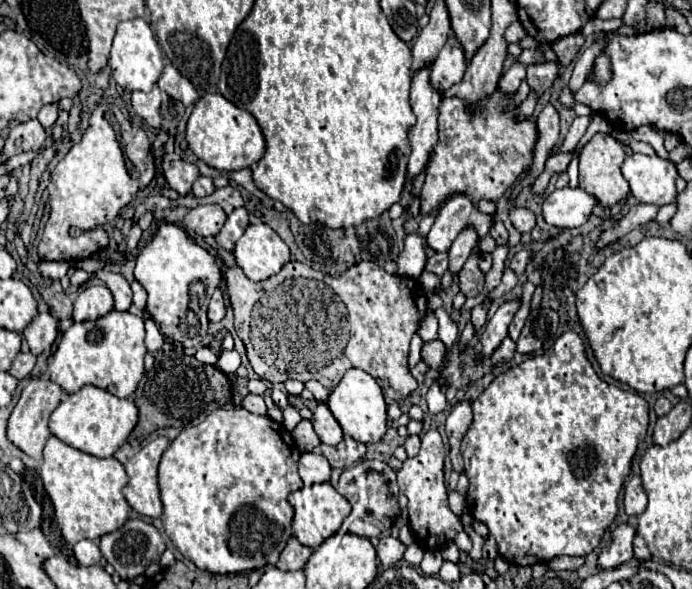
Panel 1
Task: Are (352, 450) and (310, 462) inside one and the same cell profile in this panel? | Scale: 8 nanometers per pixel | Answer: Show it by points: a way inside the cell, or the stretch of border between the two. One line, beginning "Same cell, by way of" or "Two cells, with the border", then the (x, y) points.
Two cells, with the border (314, 452), (324, 455), (329, 460), (329, 463), (331, 464), (332, 468)

